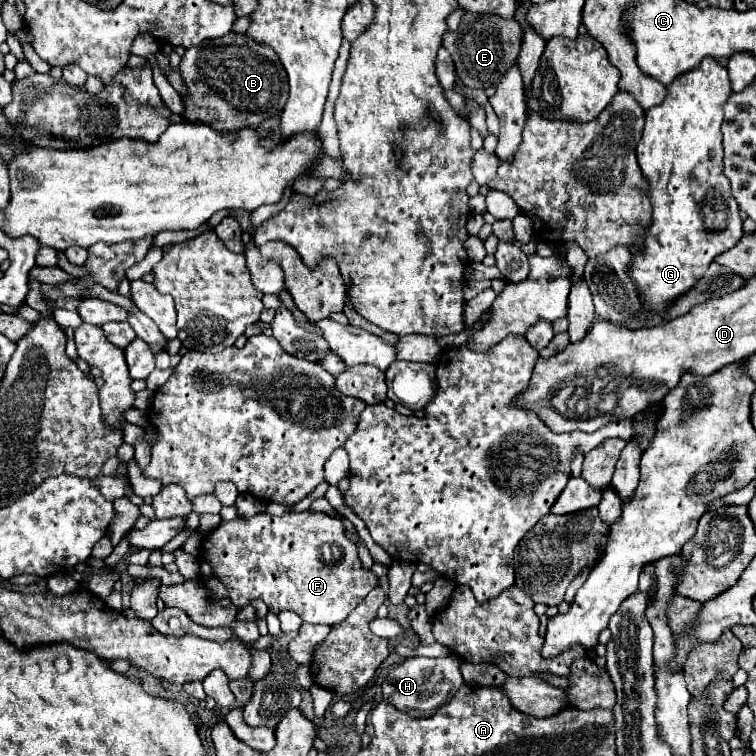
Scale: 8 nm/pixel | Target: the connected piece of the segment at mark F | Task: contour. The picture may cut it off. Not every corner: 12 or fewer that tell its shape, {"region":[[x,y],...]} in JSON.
{"region":[[327,513],[225,521],[215,599],[343,621],[379,585]]}

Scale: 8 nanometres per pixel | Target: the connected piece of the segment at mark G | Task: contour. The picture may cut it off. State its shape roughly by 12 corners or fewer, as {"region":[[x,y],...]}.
{"region":[[727,69],[647,109],[653,207],[631,277],[665,315],[745,233],[723,175]]}

